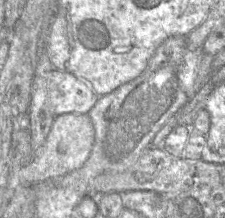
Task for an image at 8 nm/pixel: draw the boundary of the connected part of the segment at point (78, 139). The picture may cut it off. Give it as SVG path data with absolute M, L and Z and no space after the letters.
M62 114L55 116L48 136L33 159L20 172L24 184L34 184L58 178L81 168L88 159L95 139L95 130L88 114Z

